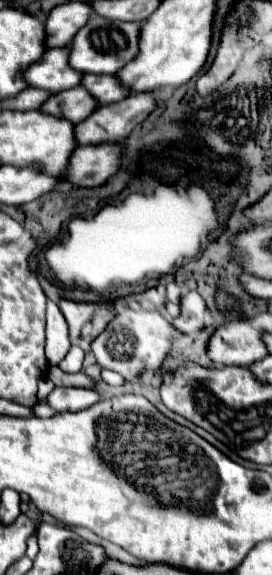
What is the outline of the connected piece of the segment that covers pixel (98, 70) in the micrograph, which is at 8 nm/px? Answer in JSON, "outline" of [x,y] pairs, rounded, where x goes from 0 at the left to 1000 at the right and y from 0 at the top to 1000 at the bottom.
{"outline":[[[342,28],[268,66],[254,111],[276,122],[335,129],[430,129],[460,111],[504,101],[504,73],[518,59],[511,38],[415,38]]]}

